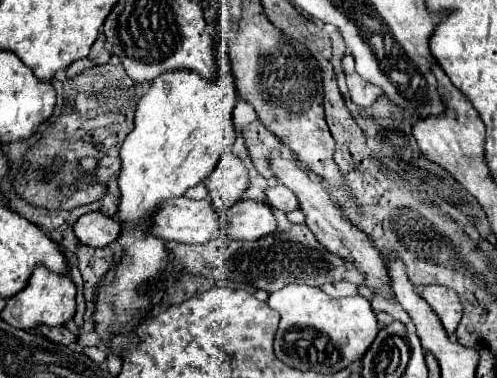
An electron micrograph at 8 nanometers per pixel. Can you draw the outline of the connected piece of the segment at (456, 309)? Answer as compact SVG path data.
M430 284L430 286L424 286L422 298L432 306L432 310L438 314L440 322L444 324L446 332L452 336L456 326L462 320L462 310L464 310L458 294L452 288Z

